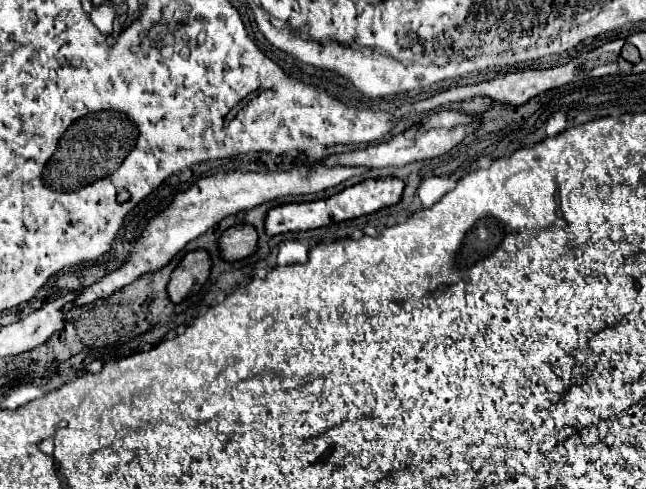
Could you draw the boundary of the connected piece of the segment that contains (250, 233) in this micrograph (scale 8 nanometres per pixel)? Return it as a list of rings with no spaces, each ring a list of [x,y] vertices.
[[[234,225],[220,237],[222,255],[228,261],[240,261],[258,251],[258,233],[252,225]]]

